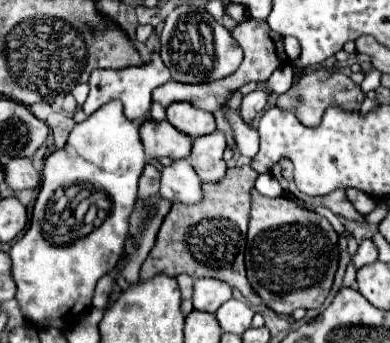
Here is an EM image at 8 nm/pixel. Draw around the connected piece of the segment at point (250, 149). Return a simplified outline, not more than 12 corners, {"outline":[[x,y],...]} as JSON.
{"outline":[[226,108],[238,152],[258,154],[258,132],[244,124],[238,110]]}

